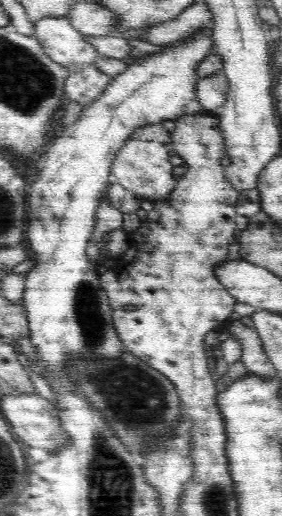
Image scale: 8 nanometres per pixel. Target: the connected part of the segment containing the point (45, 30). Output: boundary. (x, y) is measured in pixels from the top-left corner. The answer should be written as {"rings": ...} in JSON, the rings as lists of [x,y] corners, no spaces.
{"rings":[[[44,17],[35,23],[33,35],[41,43],[44,53],[66,69],[80,65],[91,67],[94,61],[101,58],[98,50],[90,42],[86,42],[86,38],[68,19]]]}

